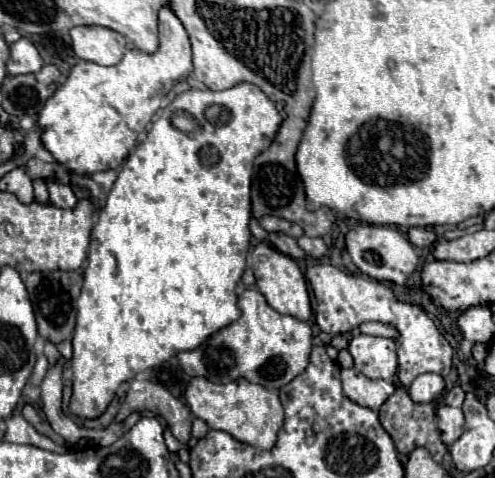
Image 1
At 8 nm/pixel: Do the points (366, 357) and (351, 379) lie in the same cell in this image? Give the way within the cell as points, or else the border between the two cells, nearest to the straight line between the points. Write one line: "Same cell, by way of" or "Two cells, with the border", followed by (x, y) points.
Two cells, with the border (354, 367), (356, 370), (359, 370), (362, 374), (364, 374), (364, 376), (367, 376), (372, 380), (382, 379), (387, 381), (394, 381)

